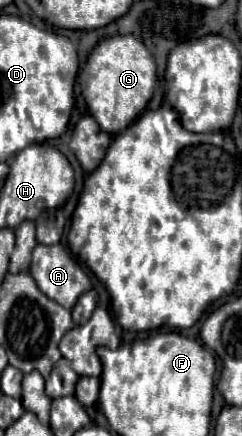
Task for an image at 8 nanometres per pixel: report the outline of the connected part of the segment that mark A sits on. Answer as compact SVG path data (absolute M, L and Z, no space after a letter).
M37 245L33 249L33 261L29 267L31 277L37 281L37 287L53 301L57 301L59 305L63 305L65 309L73 309L75 303L79 301L79 297L83 293L87 293L91 289L91 281L85 275L85 271L79 267L79 263L63 249L63 245Z

